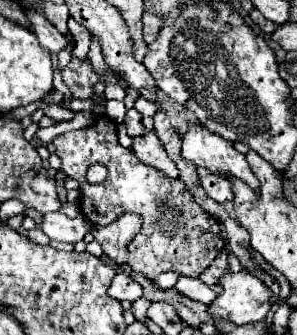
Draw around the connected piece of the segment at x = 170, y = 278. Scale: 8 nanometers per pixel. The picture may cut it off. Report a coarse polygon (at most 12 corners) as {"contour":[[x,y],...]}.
{"contour":[[166,272],[154,280],[158,290],[174,288],[178,276]]}

